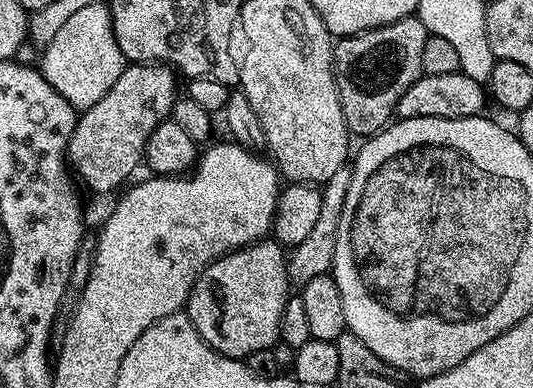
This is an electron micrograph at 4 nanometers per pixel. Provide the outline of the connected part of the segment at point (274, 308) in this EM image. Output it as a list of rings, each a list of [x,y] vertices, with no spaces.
[[[258,241],[206,265],[189,294],[187,314],[212,351],[244,361],[251,353],[277,346],[289,290],[286,248],[276,241]]]

